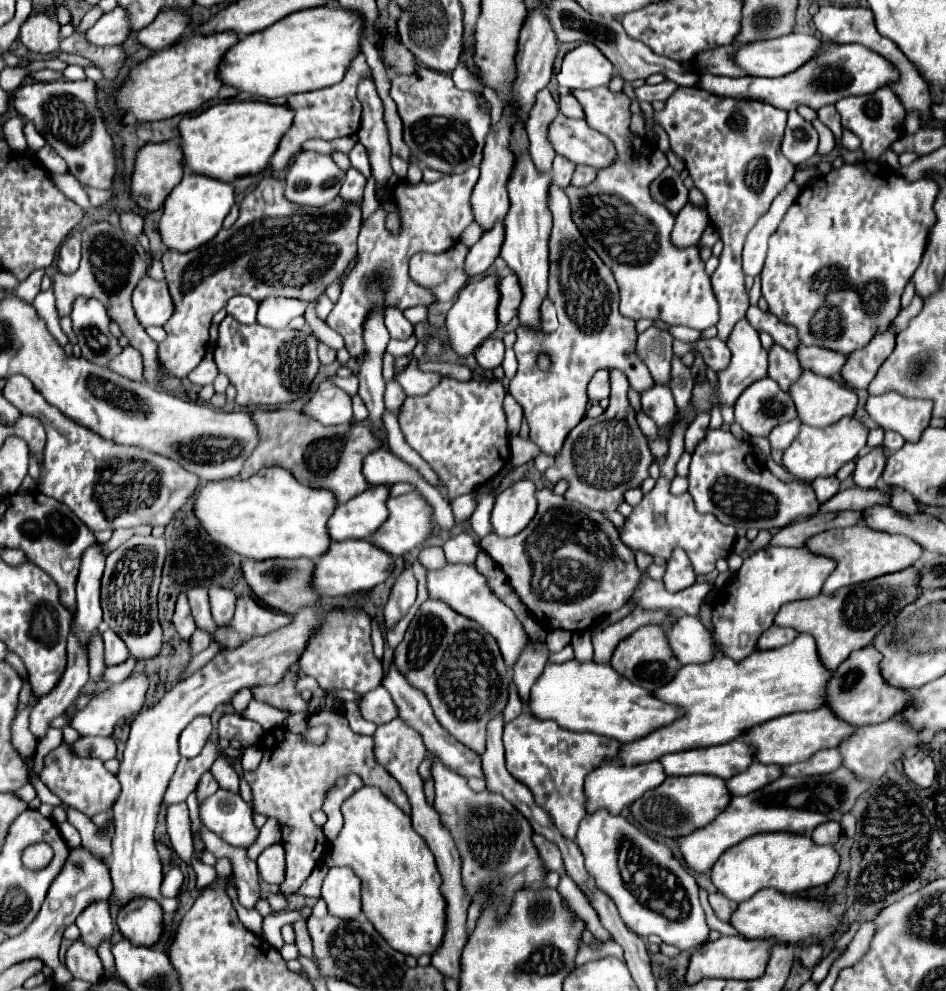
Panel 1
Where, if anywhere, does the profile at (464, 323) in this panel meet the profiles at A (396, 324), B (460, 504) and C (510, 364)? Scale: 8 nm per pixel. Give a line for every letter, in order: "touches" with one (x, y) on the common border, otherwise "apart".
A: apart
B: apart
C: apart

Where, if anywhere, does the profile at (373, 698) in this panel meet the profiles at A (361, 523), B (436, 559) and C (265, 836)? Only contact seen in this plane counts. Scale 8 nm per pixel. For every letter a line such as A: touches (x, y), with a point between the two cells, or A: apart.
A: apart
B: apart
C: apart

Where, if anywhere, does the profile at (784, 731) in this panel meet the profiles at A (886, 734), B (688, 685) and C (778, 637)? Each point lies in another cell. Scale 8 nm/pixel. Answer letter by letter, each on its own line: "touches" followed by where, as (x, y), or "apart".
A: touches (848, 737)
B: touches (782, 716)
C: apart

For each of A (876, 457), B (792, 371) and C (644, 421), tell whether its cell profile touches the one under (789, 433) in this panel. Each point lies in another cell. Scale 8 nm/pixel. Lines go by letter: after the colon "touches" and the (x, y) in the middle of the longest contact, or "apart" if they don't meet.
A: apart
B: apart
C: apart

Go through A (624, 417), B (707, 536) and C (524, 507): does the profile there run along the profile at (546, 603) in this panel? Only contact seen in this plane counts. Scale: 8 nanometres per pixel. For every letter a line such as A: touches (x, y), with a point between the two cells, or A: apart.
A: touches (581, 503)
B: touches (622, 541)
C: touches (527, 525)

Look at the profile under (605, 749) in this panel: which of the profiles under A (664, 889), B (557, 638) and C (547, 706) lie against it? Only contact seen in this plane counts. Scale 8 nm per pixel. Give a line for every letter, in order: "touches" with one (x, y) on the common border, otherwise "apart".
A: touches (578, 826)
B: apart
C: touches (571, 729)

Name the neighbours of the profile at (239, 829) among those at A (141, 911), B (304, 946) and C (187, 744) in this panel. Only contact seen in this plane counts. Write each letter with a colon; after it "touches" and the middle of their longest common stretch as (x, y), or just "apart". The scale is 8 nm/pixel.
A: apart
B: apart
C: apart

